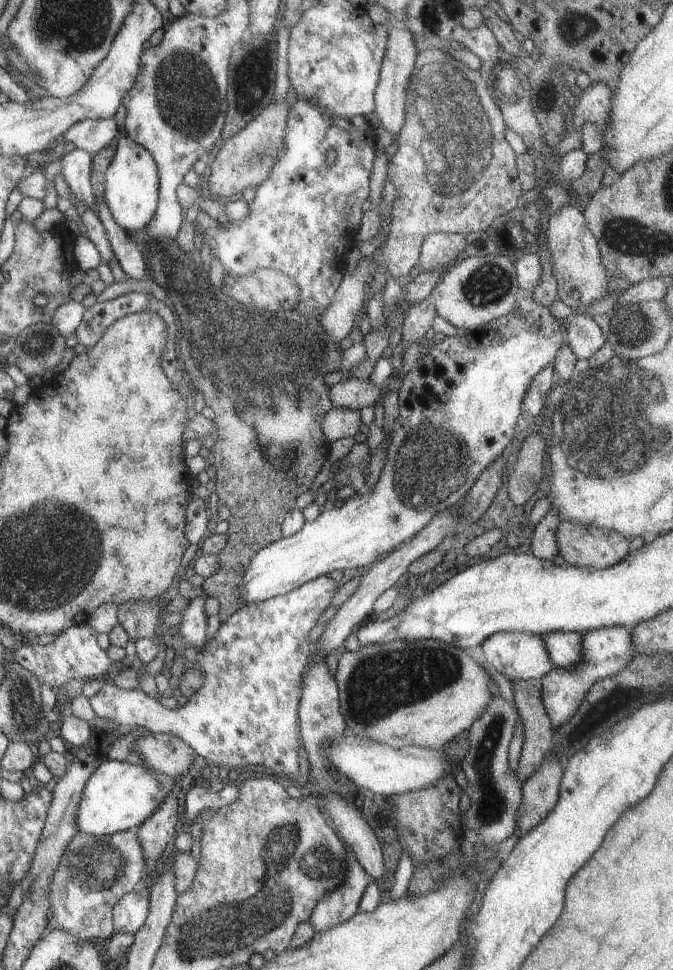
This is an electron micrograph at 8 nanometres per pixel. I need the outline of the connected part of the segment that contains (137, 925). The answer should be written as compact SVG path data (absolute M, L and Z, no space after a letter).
M142 888L126 894L113 910L114 931L136 934L148 918L150 889Z

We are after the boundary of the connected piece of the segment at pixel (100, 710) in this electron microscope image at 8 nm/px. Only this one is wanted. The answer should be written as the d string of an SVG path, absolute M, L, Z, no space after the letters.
M323 575L318 576L318 578L310 580L309 582L303 583L302 586L288 592L287 594L270 598L270 600L264 600L264 602L245 604L237 612L234 612L226 622L222 622L220 628L218 628L218 632L214 634L214 638L206 640L206 646L202 646L202 650L194 650L194 646L186 646L184 644L184 640L182 640L182 636L180 636L178 625L168 628L168 626L163 625L161 622L158 630L156 630L156 637L164 640L170 649L170 655L175 655L175 652L180 652L180 654L182 654L185 668L194 668L196 666L196 668L200 670L203 680L202 687L198 688L193 696L190 696L188 702L186 702L182 708L168 710L168 708L164 708L157 699L151 698L140 689L123 690L114 686L111 681L103 680L102 689L98 694L89 699L90 705L92 705L92 709L94 709L94 712L96 713L96 717L106 718L107 721L114 720L118 726L138 726L139 728L144 728L147 734L172 734L172 736L176 736L177 738L180 738L180 740L184 740L188 746L192 746L192 748L196 750L196 753L200 757L204 757L206 762L210 765L223 766L228 769L233 768L234 770L238 770L242 773L252 769L265 770L278 778L282 778L286 782L295 781L299 773L300 748L302 748L303 744L301 728L299 727L299 702L301 701L301 688L303 687L304 666L306 666L306 660L308 660L308 656L310 656L310 646L306 640L308 640L308 634L310 634L311 630L315 627L316 620L318 620L318 618L322 616L323 612L330 607L332 597L336 594L336 590L338 588L337 582L332 580L332 578L328 578L328 576Z

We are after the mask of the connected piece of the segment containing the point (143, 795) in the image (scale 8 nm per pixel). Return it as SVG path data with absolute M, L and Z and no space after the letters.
M107 759L88 778L74 818L77 832L87 837L98 838L116 832L138 828L153 814L160 800L165 800L166 790L158 788L158 772L154 769L136 766L130 762Z

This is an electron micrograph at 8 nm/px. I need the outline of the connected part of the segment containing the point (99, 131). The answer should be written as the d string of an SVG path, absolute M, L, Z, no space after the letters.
M114 118L88 119L76 122L62 135L64 141L74 144L76 149L88 152L90 155L100 152L104 146L119 134L119 128Z

